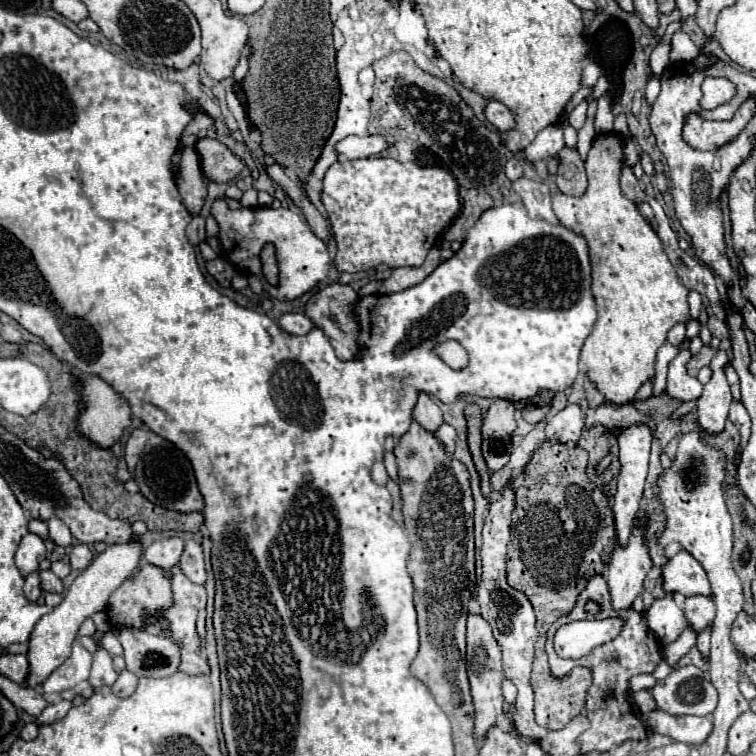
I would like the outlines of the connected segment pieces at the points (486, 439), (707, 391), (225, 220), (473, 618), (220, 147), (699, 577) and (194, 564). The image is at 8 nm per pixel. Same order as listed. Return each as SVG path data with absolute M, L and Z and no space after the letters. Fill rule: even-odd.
M496 399L482 421L482 453L490 471L502 469L510 461L512 435L516 431L514 403Z
M718 351L710 363L714 375L704 385L704 393L698 399L696 421L706 435L720 435L728 419L728 407L732 403L732 395L730 395L730 385L724 375L726 363L728 363L726 353Z
M218 199L212 205L212 215L216 217L216 221L220 225L218 237L220 237L226 257L238 267L240 273L256 275L262 281L264 291L270 297L274 297L278 301L290 301L290 299L296 299L296 297L308 293L320 281L326 279L326 273L330 267L326 243L310 231L306 219L292 213L290 209L272 209L272 207L244 209L244 207L240 207L236 211L230 211L226 201ZM266 243L272 243L276 247L276 261L278 261L278 271L280 271L276 287L270 285L262 273L260 253Z
M468 615L468 679L470 679L470 689L472 689L472 699L474 699L474 709L476 709L476 727L474 727L474 737L476 741L482 741L488 733L490 727L496 725L498 715L504 713L504 697L500 683L504 679L502 673L502 655L500 647L492 635L490 625L480 617L480 615Z
M210 137L200 139L196 143L196 151L200 155L200 165L204 169L204 175L212 181L218 183L230 181L244 169L244 163L234 153L230 153L230 149L218 139Z
M680 551L662 569L664 575L664 589L668 593L682 593L682 595L708 595L710 581L704 567L688 553Z
M196 541L186 543L186 549L180 559L180 567L190 581L194 581L198 585L206 583L206 567L204 567L204 555L202 555L200 543L196 543Z

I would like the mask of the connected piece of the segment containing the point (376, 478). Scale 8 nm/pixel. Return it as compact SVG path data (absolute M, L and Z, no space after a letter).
M376 461L376 463L372 465L372 481L378 483L378 485L386 485L388 473L386 473L386 467L384 467L382 461Z

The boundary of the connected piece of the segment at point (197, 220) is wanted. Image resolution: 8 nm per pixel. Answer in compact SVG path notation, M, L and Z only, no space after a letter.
M200 215L192 217L190 225L186 227L186 237L188 237L188 241L190 241L192 245L198 245L198 243L202 243L202 241L206 239L206 229L204 229L204 219L202 219Z

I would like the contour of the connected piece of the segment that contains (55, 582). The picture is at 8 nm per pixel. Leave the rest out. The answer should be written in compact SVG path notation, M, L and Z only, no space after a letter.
M48 569L48 571L40 571L40 585L44 591L54 591L54 593L62 593L62 581Z

